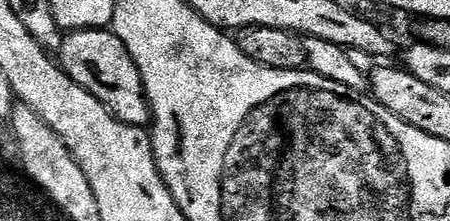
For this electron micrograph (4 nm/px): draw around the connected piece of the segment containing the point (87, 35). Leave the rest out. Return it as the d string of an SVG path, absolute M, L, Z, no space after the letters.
M109 28L75 29L67 32L62 39L62 46L56 50L56 60L62 70L84 91L88 91L112 116L126 125L146 127L151 124L150 103L146 100L146 88L142 85L142 76L128 55L128 47Z

